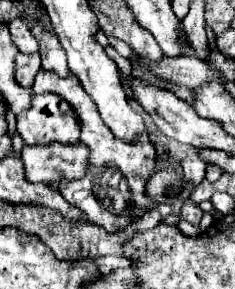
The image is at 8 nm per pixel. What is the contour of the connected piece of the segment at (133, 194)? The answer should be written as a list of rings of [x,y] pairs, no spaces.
[[[40,71],[34,81],[34,91],[50,91],[66,99],[74,107],[76,117],[80,119],[80,125],[82,125],[80,141],[90,147],[88,173],[82,179],[62,181],[58,187],[58,191],[64,195],[64,199],[70,205],[76,205],[78,209],[82,209],[90,223],[106,227],[106,231],[118,229],[118,217],[132,221],[130,219],[132,215],[140,217],[150,207],[158,207],[158,203],[152,203],[152,199],[148,199],[148,193],[146,193],[148,179],[156,173],[156,161],[158,161],[154,145],[150,141],[142,141],[142,137],[146,135],[140,135],[132,145],[116,139],[112,129],[100,119],[100,113],[96,111],[96,103],[88,99],[88,93],[80,87],[80,81],[74,75],[60,77],[56,73]]]

